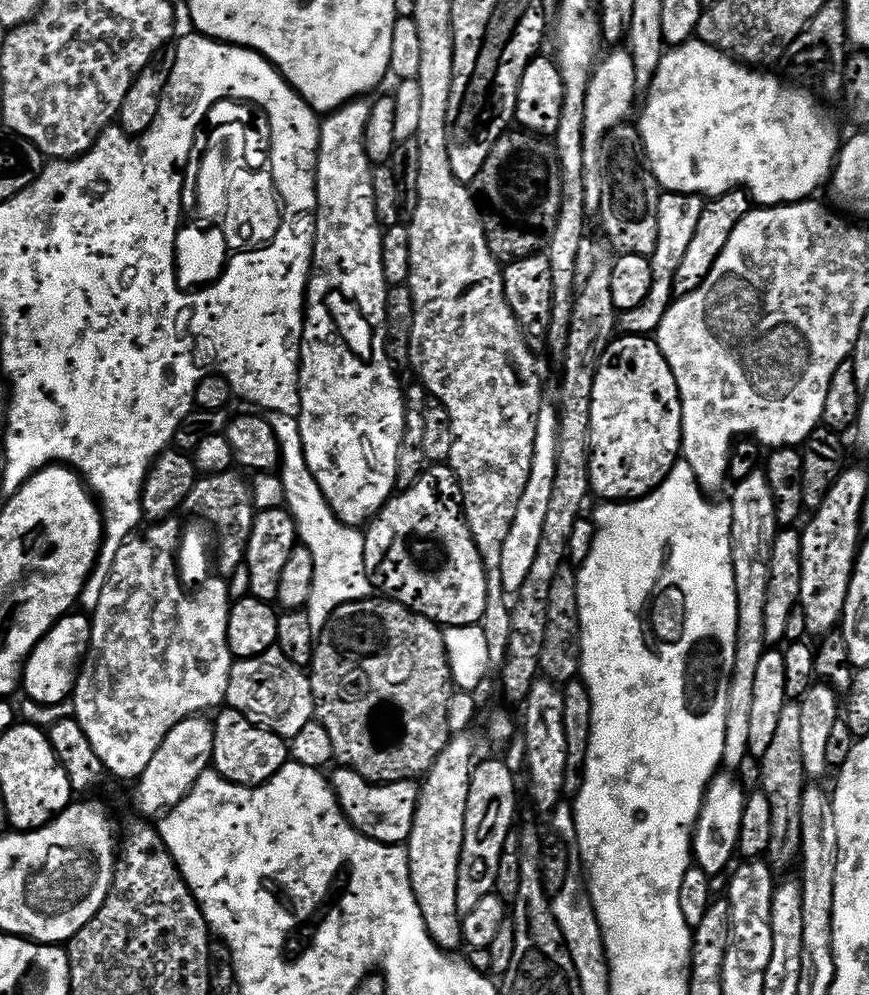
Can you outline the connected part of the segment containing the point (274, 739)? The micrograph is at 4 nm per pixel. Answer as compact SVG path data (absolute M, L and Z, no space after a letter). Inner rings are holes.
M225 707L220 714L221 716L215 717L214 720L216 734L212 764L221 776L235 784L255 786L265 784L272 776L278 774L278 770L282 770L284 764L289 763L289 741L285 737L278 735L271 728L257 724L251 716L245 716L233 708Z

